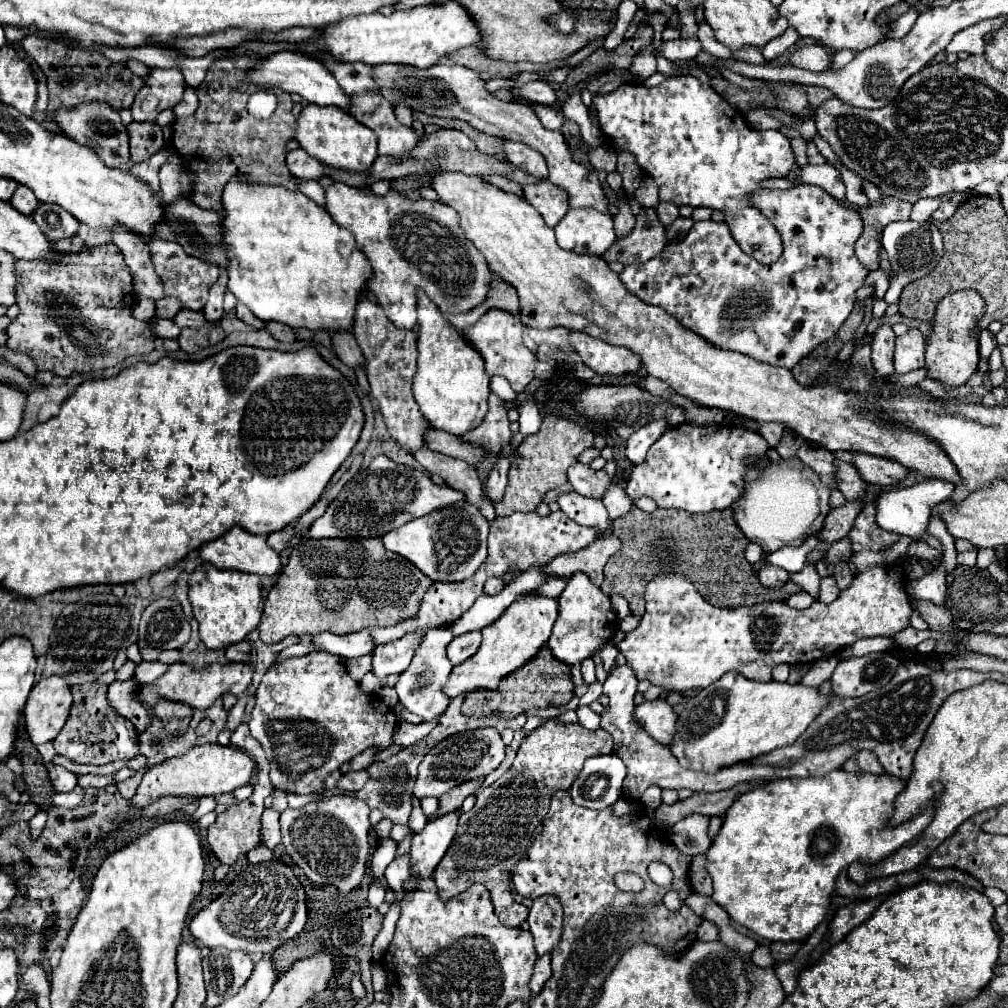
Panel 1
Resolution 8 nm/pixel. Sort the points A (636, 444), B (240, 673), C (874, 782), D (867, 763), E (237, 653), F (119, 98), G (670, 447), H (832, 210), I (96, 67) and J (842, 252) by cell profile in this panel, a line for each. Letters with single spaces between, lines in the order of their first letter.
A
B
C
D
E
F I
G
H J

